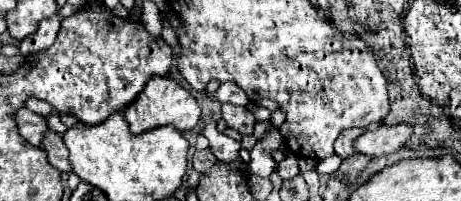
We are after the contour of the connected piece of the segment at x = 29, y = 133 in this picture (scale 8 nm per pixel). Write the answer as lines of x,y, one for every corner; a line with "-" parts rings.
22,107
22,109
16,111
16,123
18,123
20,135
30,145
40,145
42,135
46,131
46,121
40,115
36,115
36,113
32,113
32,111
28,111
28,109

